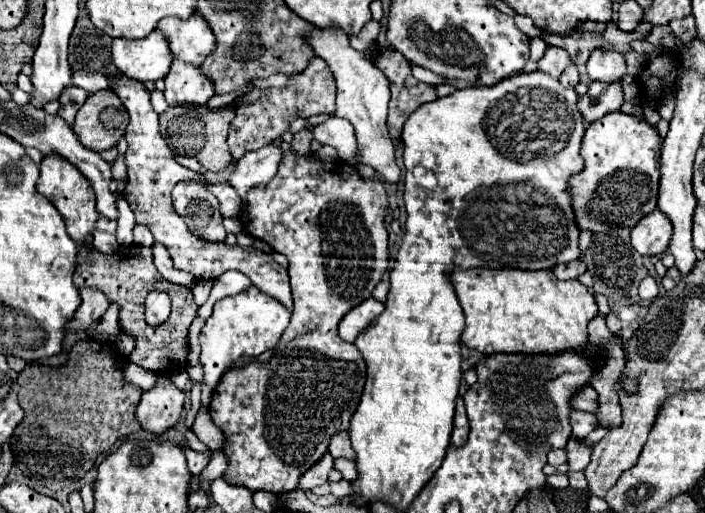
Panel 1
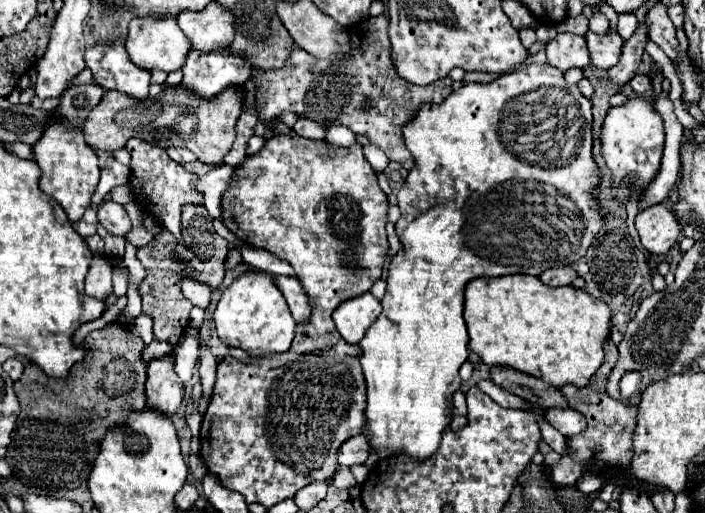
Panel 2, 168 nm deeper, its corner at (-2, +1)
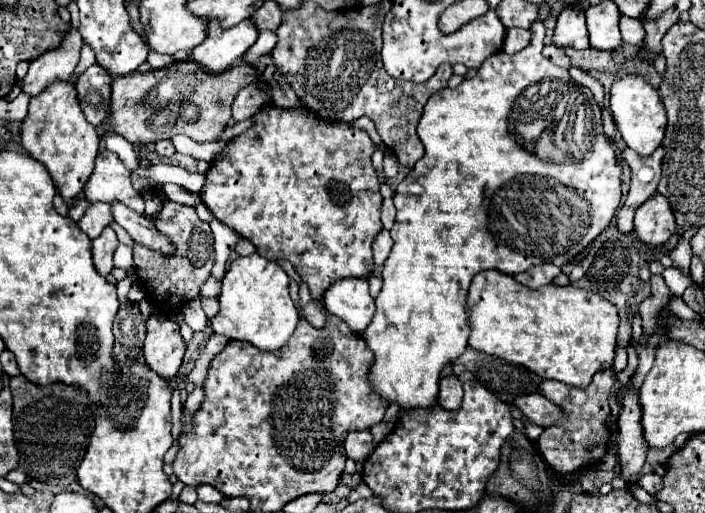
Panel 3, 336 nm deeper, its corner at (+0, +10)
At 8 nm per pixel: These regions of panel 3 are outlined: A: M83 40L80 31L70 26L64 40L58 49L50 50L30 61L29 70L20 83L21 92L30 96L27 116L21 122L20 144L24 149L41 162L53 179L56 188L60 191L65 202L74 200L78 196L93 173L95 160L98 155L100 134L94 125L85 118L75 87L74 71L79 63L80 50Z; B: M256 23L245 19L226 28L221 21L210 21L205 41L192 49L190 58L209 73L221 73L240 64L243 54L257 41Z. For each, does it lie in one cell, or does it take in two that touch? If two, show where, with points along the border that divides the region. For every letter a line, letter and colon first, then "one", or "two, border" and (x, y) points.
A: two, border (74, 78), (71, 77), (66, 80), (57, 78), (30, 98)
B: one

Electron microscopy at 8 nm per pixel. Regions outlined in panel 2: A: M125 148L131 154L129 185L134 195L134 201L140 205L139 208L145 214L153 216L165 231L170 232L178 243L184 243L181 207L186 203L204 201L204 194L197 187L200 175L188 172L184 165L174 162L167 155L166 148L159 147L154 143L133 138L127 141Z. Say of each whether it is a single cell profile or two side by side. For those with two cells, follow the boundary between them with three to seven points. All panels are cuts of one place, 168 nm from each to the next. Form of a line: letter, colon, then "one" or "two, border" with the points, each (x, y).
A: one

